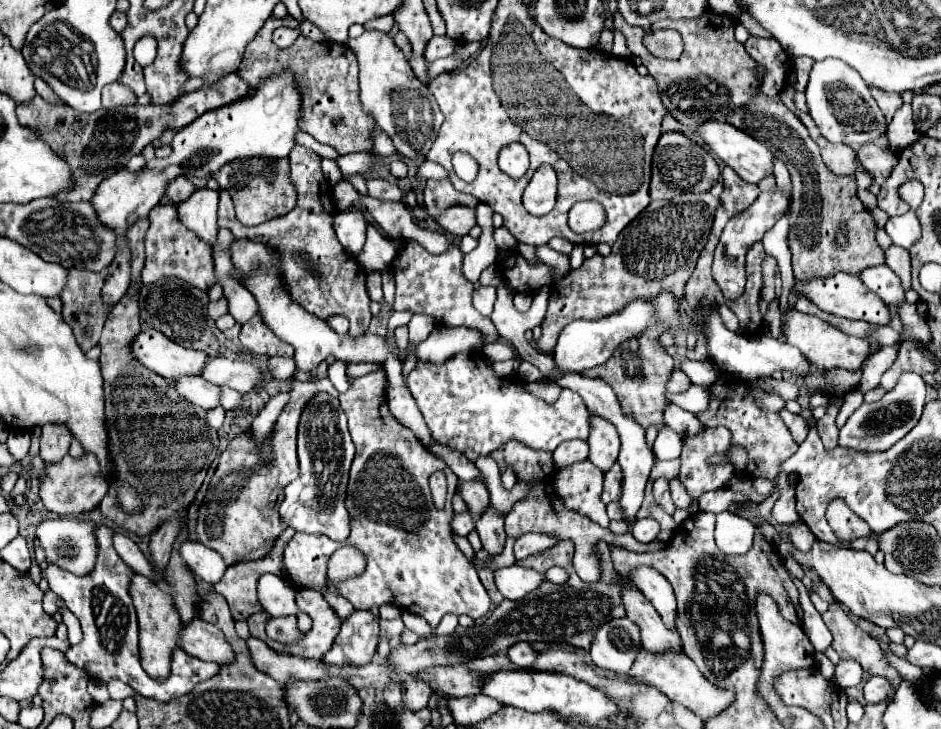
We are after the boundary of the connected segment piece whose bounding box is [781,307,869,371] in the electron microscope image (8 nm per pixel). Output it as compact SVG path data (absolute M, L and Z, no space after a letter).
M789 307L783 313L783 337L789 345L801 349L801 353L805 355L805 359L817 367L817 369L831 369L831 367L841 367L841 369L859 369L863 365L863 361L869 355L869 341L867 339L859 339L859 337L851 337L841 333L839 329L827 325L825 321L821 321L819 317L813 315L803 315L797 309Z

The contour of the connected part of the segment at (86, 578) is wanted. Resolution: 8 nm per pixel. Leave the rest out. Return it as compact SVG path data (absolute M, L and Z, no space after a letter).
M99 525L95 529L95 537L97 537L97 561L95 561L95 569L91 569L87 575L77 577L75 573L57 569L57 565L49 565L47 571L43 571L43 575L49 581L49 587L65 601L65 605L81 621L83 641L79 645L73 645L65 653L65 657L73 665L85 667L89 675L97 675L103 681L109 681L111 677L119 677L143 697L149 697L161 703L183 697L185 693L191 693L201 681L215 677L221 669L219 665L191 657L183 649L175 649L171 653L171 673L165 679L155 679L155 677L149 677L149 673L145 673L139 661L137 615L135 615L131 595L127 589L135 573L133 569L129 569L129 565L125 565L125 561L121 561L121 557L113 549L113 529Z

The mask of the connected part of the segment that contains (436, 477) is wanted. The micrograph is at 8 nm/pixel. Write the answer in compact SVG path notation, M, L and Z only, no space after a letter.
M437 471L431 475L429 479L431 483L431 493L433 493L433 503L439 511L443 511L443 505L445 505L445 493L447 493L447 481L445 481L445 473L443 471Z

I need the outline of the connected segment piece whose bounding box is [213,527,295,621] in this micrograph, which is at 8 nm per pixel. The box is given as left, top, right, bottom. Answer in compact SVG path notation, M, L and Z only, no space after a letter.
M285 529L273 549L269 551L267 557L257 559L257 561L241 561L237 565L231 565L225 571L225 577L215 583L215 591L219 591L233 613L233 619L247 619L251 613L261 611L261 605L257 601L257 579L263 573L275 573L279 577L285 577L283 565L281 565L281 557L283 557L283 549L287 545L287 541L295 535L295 529Z

